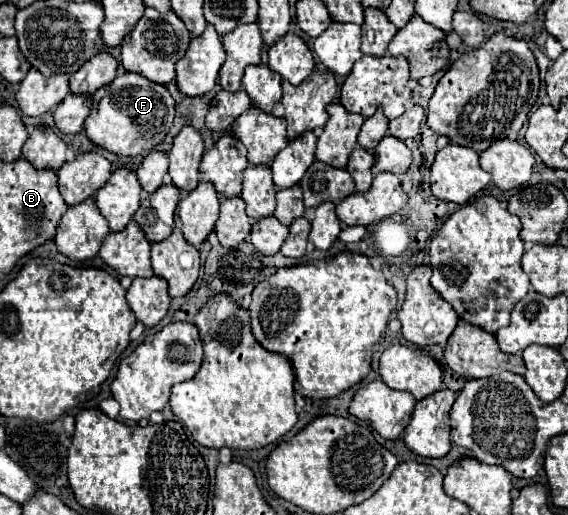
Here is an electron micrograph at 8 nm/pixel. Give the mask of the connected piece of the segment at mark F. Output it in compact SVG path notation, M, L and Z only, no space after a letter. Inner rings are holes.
M125 72L123 76L117 76L109 86L103 86L93 94L93 108L89 118L85 120L85 134L95 146L117 156L147 154L157 146L157 142L165 140L173 124L173 116L175 100L165 86ZM133 142L139 142L137 154L133 154Z

